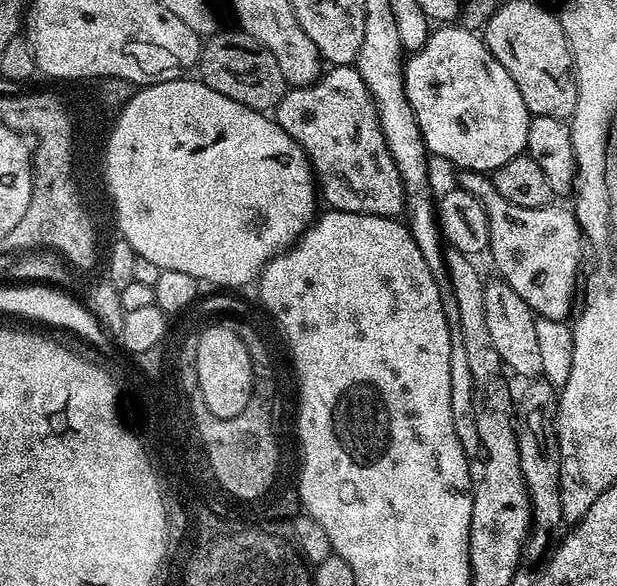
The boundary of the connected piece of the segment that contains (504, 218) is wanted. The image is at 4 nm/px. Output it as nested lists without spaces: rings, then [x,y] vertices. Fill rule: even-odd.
[[[482,172],[459,173],[459,187],[465,188],[486,210],[490,218],[490,242],[488,252],[496,263],[499,279],[503,280],[532,308],[537,317],[546,320],[567,321],[573,315],[572,299],[577,299],[576,271],[580,268],[580,244],[582,233],[571,207],[559,208],[556,202],[545,208],[514,206],[506,202]]]

